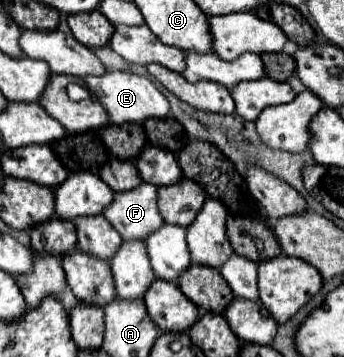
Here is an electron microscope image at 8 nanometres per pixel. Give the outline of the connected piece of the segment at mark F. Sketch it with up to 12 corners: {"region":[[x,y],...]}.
{"region":[[157,187],[115,193],[103,215],[125,241],[163,225]]}

